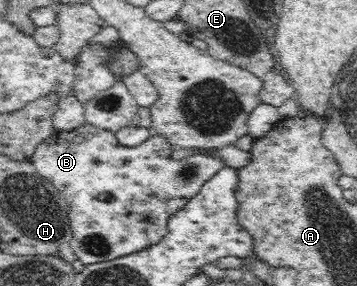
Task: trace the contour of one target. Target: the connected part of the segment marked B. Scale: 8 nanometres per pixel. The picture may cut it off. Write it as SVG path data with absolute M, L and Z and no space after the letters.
M87 121L68 132L52 132L36 144L29 160L36 172L56 187L69 206L67 217L71 236L68 245L83 265L121 258L144 249L144 246L160 242L160 238L168 232L168 219L200 192L208 178L212 178L213 174L226 166L218 157L206 156L206 153L174 160L173 150L173 144L165 136L153 131L150 138L146 138L144 142L136 146L124 146L118 142L112 131Z

